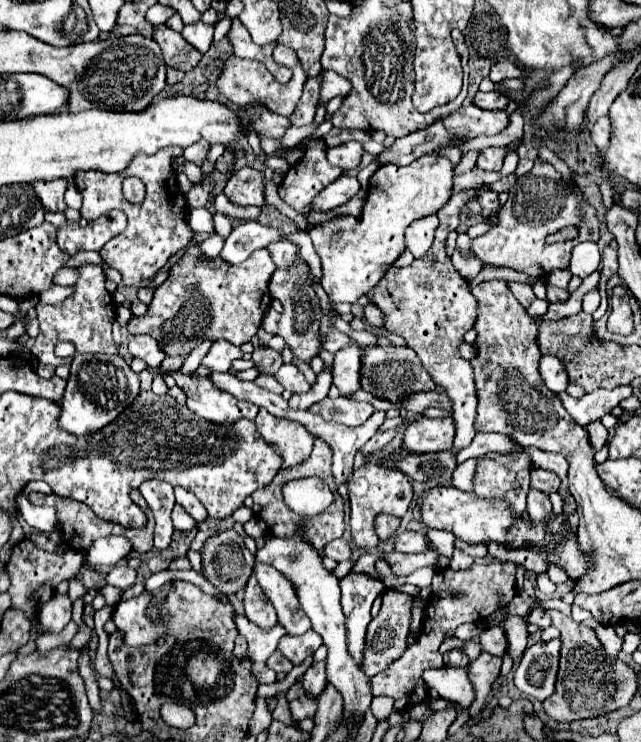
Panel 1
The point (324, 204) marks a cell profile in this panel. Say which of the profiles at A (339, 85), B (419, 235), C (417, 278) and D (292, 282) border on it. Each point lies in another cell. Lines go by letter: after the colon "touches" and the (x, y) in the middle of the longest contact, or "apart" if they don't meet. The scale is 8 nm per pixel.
A: apart
B: apart
C: apart
D: apart

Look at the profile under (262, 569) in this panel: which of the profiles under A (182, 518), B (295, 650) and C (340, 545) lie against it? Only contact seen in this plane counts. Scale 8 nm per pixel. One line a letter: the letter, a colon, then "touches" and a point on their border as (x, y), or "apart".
A: apart
B: touches (298, 634)
C: apart

